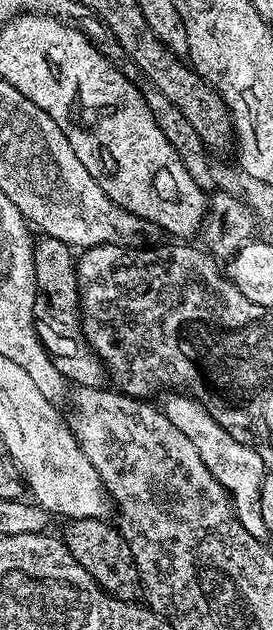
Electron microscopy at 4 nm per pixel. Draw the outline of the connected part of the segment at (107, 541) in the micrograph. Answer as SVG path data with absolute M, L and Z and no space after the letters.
M73 518L62 531L62 537L70 556L90 572L101 591L108 590L118 602L139 603L144 598L144 585L140 583L140 573L136 567L134 556L130 552L130 544L126 544L124 535L111 521L103 518Z

